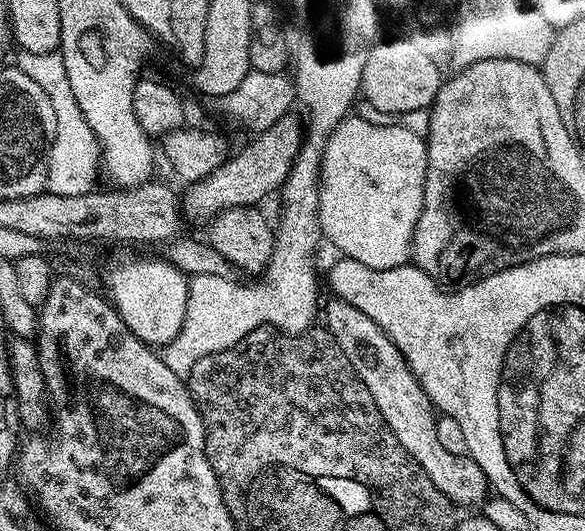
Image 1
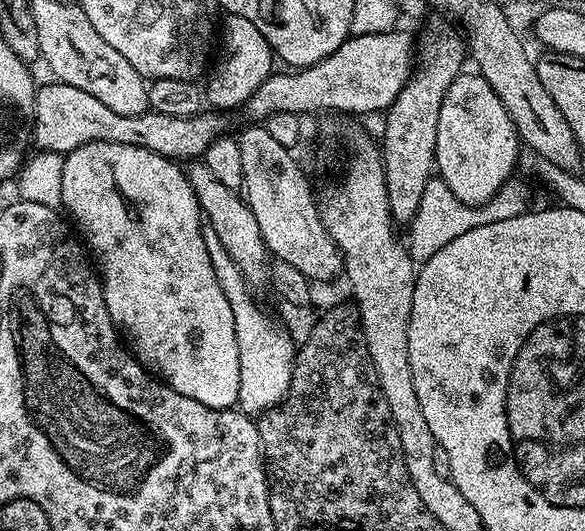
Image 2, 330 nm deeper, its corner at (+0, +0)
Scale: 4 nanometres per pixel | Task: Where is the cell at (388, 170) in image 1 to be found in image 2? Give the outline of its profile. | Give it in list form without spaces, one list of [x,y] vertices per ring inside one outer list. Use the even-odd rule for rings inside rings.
[[[432,178],[422,190],[418,210],[412,215],[412,223],[407,229],[407,232],[409,231],[408,240],[406,236],[408,253],[412,255],[413,261],[429,260],[438,254],[438,250],[442,250],[442,246],[447,246],[450,242],[454,242],[454,238],[466,234],[466,230],[474,230],[490,222],[502,222],[506,218],[518,218],[523,212],[529,211],[529,208],[528,188],[519,178],[506,181],[491,199],[479,206],[473,206],[468,200],[458,199],[450,190],[450,186],[446,186],[444,180]]]

